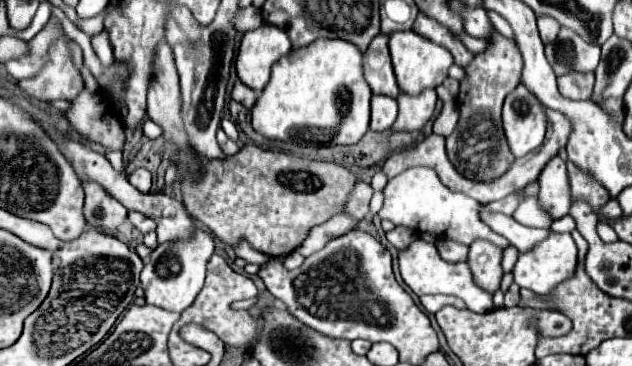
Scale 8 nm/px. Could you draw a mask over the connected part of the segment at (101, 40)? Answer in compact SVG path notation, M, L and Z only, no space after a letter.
M102 31L98 35L92 35L92 47L94 47L94 53L98 55L98 59L104 65L112 65L114 63L114 59L112 59L112 45L110 45L110 39L108 39L106 31Z

